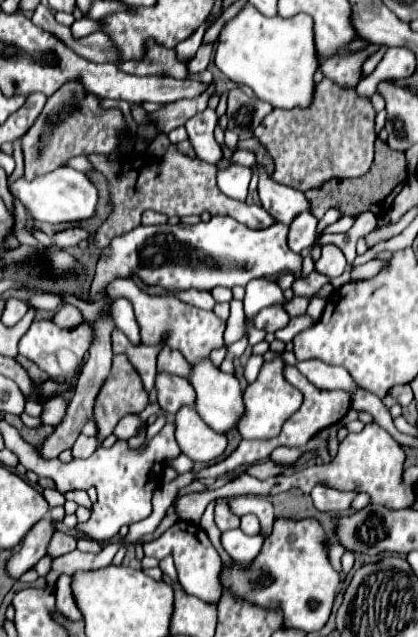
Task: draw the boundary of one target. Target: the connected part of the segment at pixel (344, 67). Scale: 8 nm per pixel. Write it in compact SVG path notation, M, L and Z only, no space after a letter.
M369 45L363 53L357 53L357 55L351 55L349 59L327 59L323 65L321 65L321 71L325 73L327 79L333 79L335 83L343 85L343 87L351 87L355 83L359 83L359 73L361 73L361 65L363 61L373 53L377 51L379 45Z

